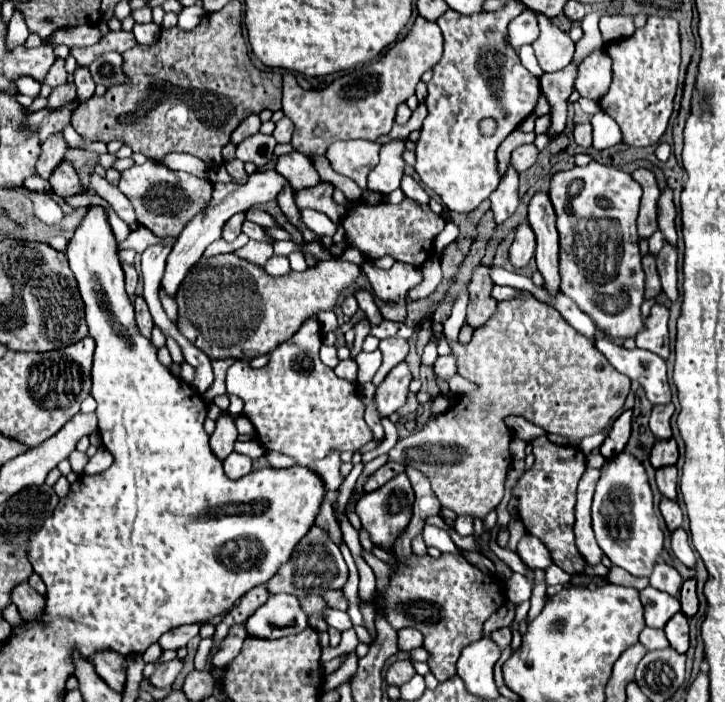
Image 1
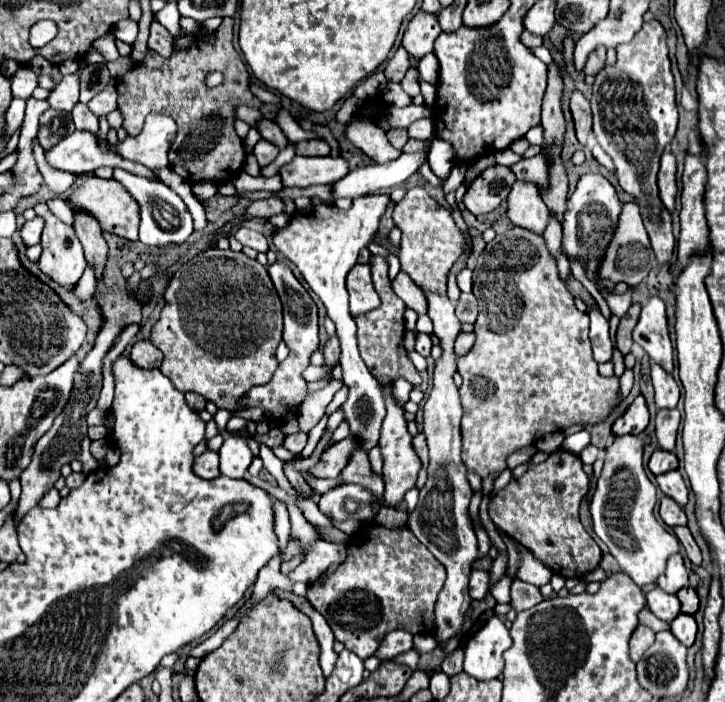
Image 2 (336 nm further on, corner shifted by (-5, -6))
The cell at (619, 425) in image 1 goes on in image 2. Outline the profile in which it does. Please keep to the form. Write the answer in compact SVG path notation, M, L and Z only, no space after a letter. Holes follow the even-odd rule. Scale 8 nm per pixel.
M639 395L631 407L613 423L613 435L639 435L649 423L649 411L647 411L647 403L645 397Z

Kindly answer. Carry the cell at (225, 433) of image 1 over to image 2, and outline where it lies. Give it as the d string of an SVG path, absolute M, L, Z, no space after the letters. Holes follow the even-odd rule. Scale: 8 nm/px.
M205 451L203 455L195 457L193 467L195 467L195 473L199 477L203 477L203 479L215 479L215 477L219 477L221 475L221 471L219 471L219 453Z

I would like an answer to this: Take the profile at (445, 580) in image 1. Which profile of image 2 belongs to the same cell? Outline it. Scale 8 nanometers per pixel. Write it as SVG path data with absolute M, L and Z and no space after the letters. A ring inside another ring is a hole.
M371 523L371 527L361 527L355 535L347 541L349 555L345 563L341 563L329 579L319 585L309 585L307 599L309 603L327 619L331 625L335 639L351 649L361 659L375 655L383 637L395 629L405 629L409 633L435 633L435 615L433 607L437 595L445 583L445 567L429 553L429 549L419 543L419 539L407 529L387 529L383 525Z

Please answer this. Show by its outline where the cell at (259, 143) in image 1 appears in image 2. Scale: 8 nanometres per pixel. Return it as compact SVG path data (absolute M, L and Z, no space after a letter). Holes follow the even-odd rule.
M261 139L255 145L255 149L253 149L253 155L257 157L257 161L259 161L261 167L267 167L277 157L277 153L279 153L279 149L273 143L267 143L265 139Z

